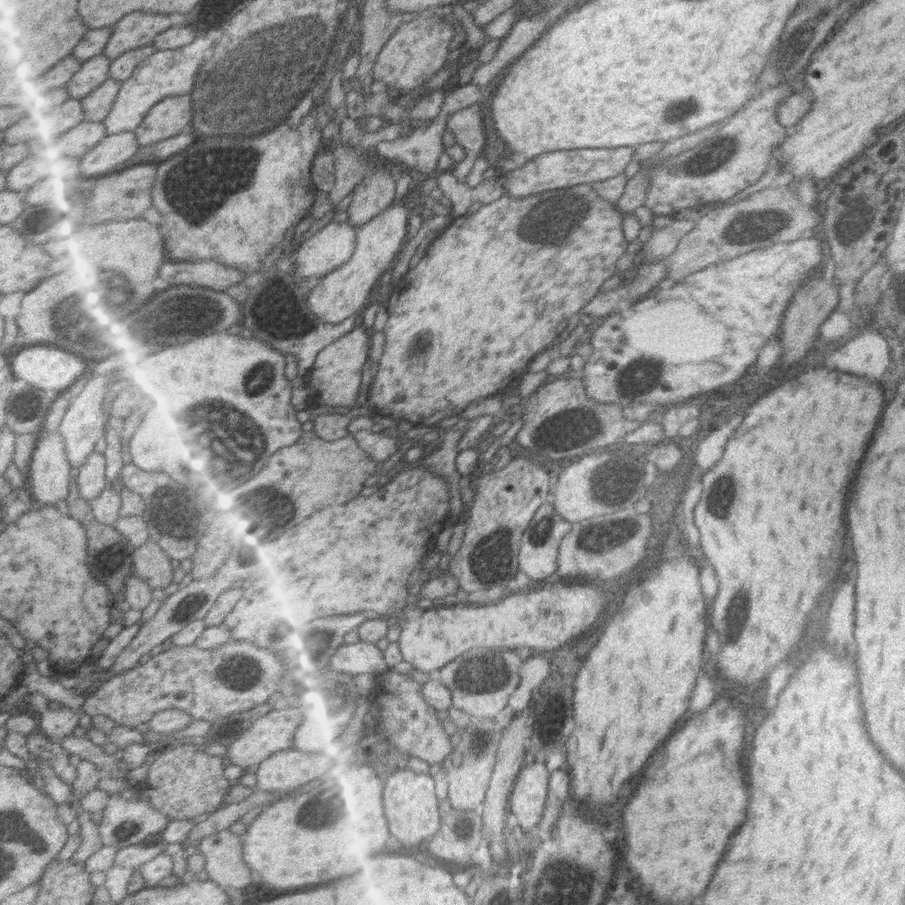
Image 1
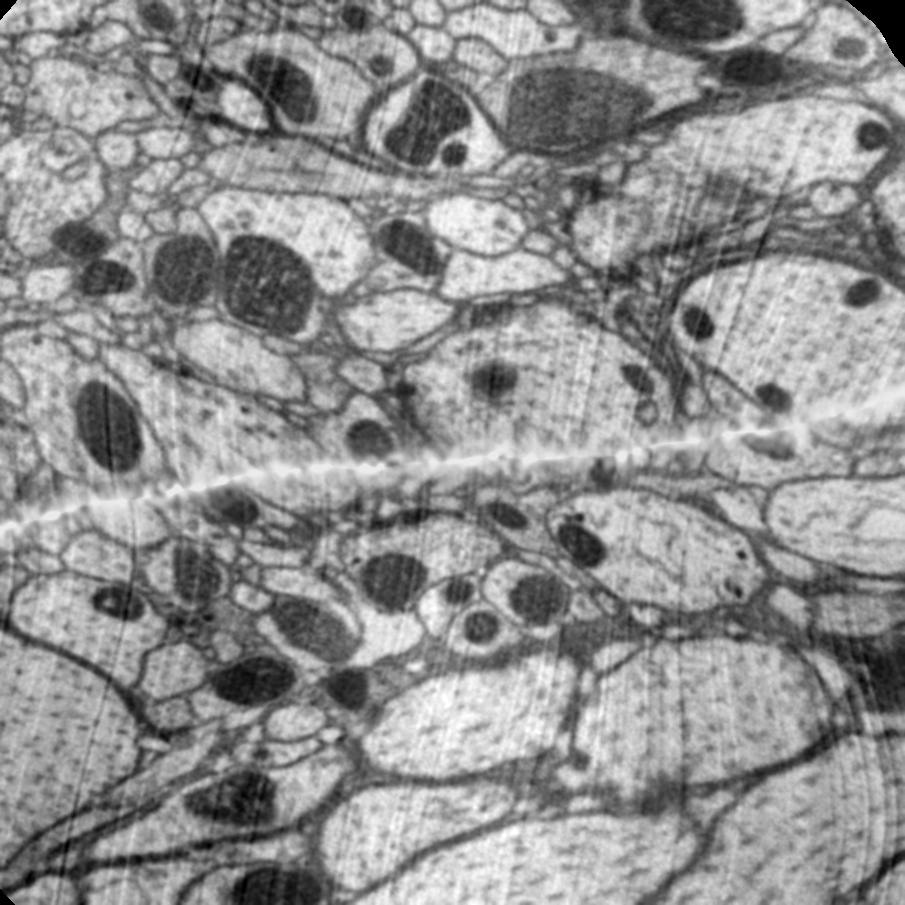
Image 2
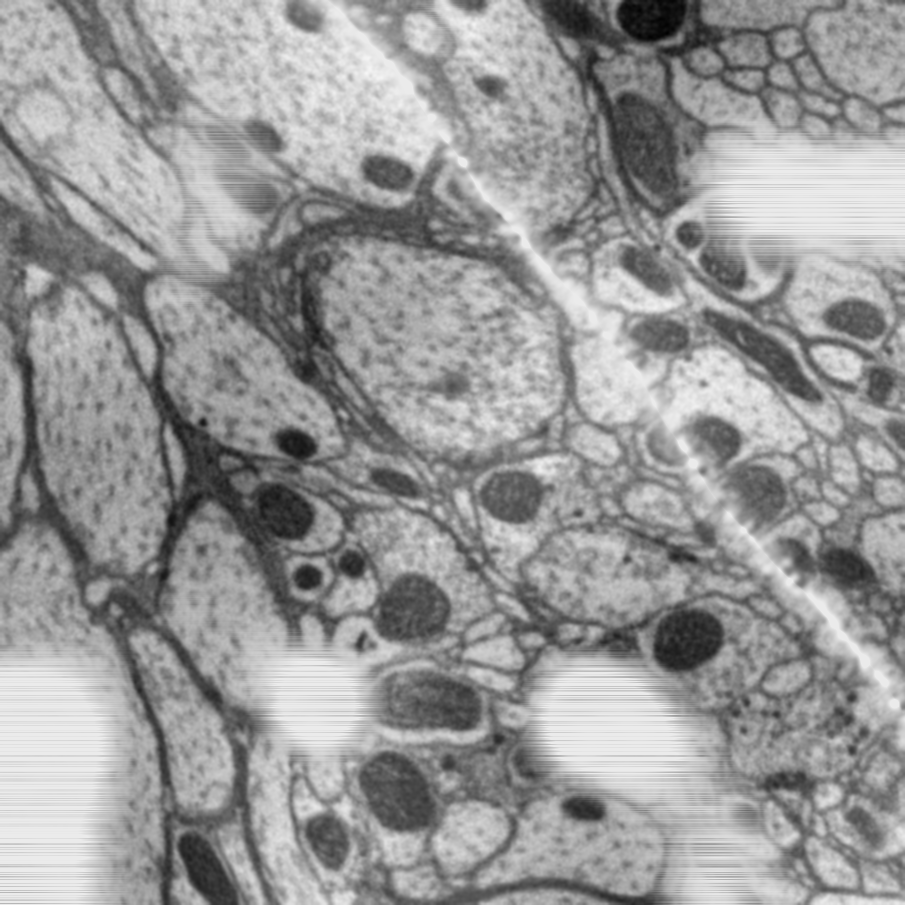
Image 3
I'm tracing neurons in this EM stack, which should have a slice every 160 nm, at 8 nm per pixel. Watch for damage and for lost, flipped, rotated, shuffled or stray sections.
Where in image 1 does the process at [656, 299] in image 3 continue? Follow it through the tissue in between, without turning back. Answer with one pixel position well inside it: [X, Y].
[330, 248]

